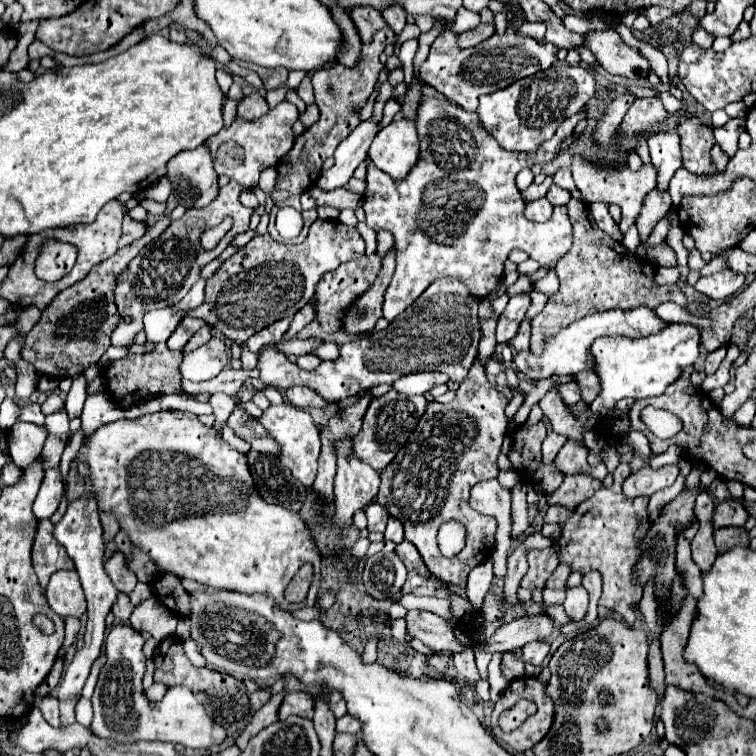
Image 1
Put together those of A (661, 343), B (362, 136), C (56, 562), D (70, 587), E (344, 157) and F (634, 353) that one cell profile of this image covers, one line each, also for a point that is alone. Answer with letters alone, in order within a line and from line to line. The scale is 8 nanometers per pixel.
A F
B E
C
D

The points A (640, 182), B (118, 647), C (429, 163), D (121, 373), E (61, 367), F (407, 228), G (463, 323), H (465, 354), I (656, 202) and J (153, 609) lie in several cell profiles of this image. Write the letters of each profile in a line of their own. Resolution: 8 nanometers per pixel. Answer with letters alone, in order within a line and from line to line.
A
B
C F
D
E
G H
I
J

